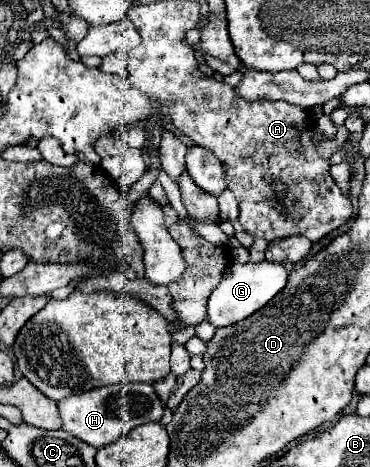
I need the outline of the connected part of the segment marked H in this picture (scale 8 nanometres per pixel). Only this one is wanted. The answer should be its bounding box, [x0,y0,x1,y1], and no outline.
[59,382,165,448]

